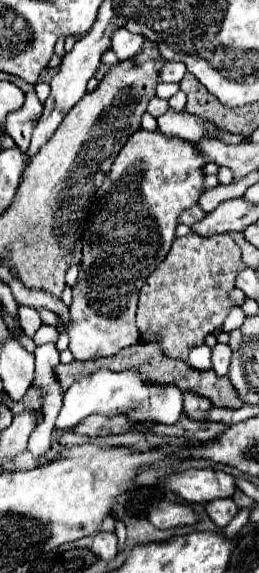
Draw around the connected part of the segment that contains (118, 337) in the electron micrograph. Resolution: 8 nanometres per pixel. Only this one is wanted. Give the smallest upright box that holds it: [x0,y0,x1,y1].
[66,130,206,360]

